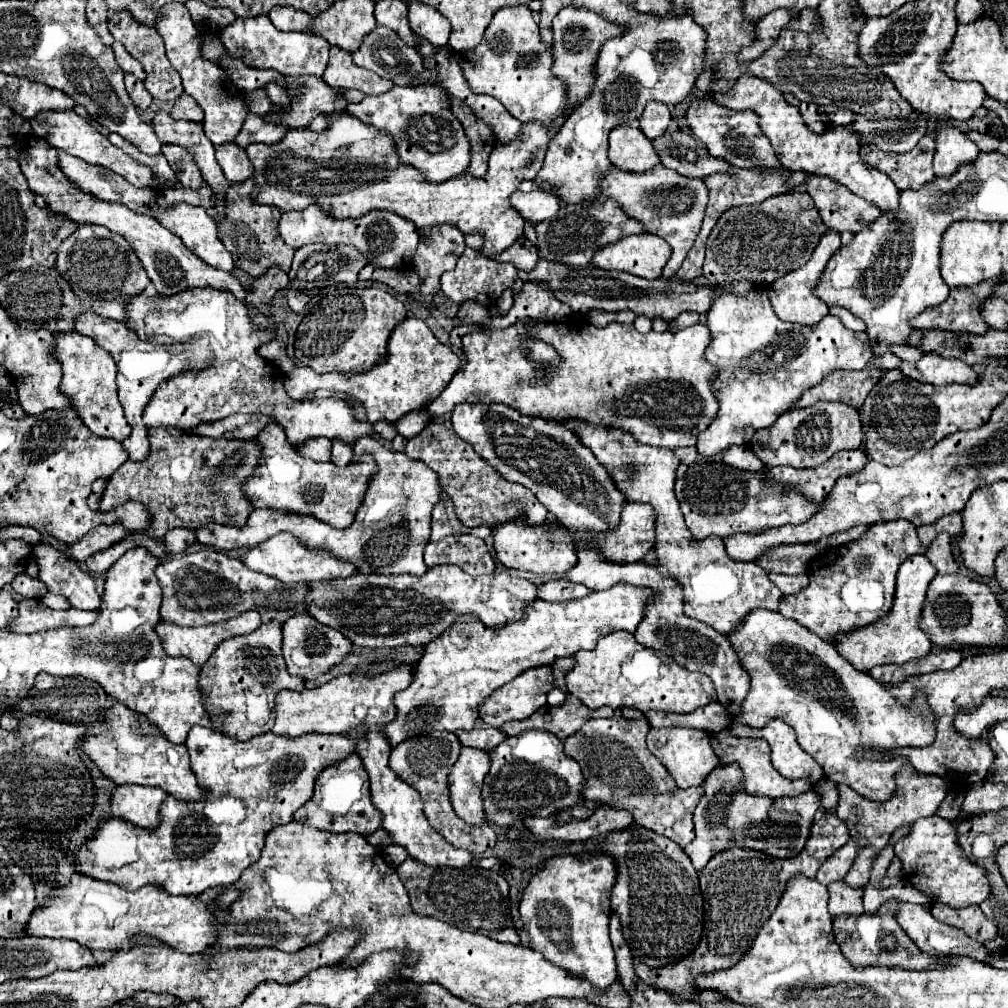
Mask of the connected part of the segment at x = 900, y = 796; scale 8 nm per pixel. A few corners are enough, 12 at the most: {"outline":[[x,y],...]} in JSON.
{"outline":[[902,769],[890,801],[838,785],[836,813],[868,845],[844,877],[860,889],[896,829],[934,815],[946,779]]}

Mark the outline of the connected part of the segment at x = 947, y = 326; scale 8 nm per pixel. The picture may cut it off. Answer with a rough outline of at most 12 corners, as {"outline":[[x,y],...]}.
{"outline":[[998,281],[980,289],[952,289],[944,305],[920,313],[916,329],[984,335],[976,297],[992,293]]}

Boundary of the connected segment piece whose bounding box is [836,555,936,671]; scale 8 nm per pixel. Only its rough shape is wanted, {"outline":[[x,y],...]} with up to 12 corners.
{"outline":[[924,555],[898,571],[888,617],[848,633],[838,653],[860,671],[928,655],[920,629],[936,567]]}

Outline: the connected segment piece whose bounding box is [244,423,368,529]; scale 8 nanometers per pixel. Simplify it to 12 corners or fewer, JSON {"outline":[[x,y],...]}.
{"outline":[[278,423],[256,437],[262,459],[244,485],[256,509],[348,527],[364,465],[302,457]]}

